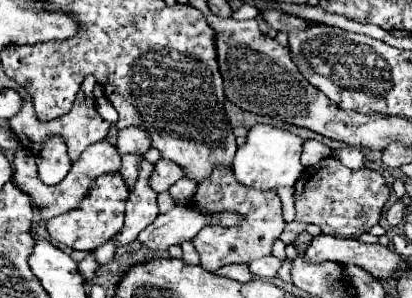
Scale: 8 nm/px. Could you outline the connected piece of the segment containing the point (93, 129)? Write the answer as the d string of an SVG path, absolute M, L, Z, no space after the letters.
M92 75L84 79L81 89L79 89L79 93L77 93L77 97L75 97L75 101L73 101L73 107L71 107L71 111L69 111L67 115L61 115L61 117L57 117L57 119L53 119L53 121L45 121L45 123L39 121L39 127L37 127L37 129L25 129L25 127L23 127L23 129L21 129L23 147L25 147L27 151L31 151L33 155L39 155L45 139L49 139L49 137L53 137L53 135L59 135L59 137L65 141L65 145L67 145L69 159L71 159L71 161L77 161L77 159L81 157L81 153L83 153L89 145L105 139L105 135L107 135L107 131L109 131L109 123L105 123L105 119L97 113L97 109L89 109L89 107L93 105L96 107L96 100L93 96L96 83L97 80Z

